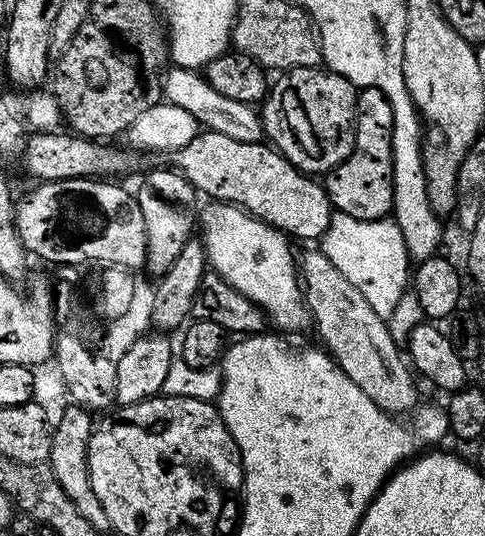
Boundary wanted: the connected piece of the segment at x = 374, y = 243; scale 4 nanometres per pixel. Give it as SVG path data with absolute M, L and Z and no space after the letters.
M335 211L329 228L320 239L320 250L366 298L378 316L388 320L410 282L412 259L404 244L403 233L393 219L362 221Z

